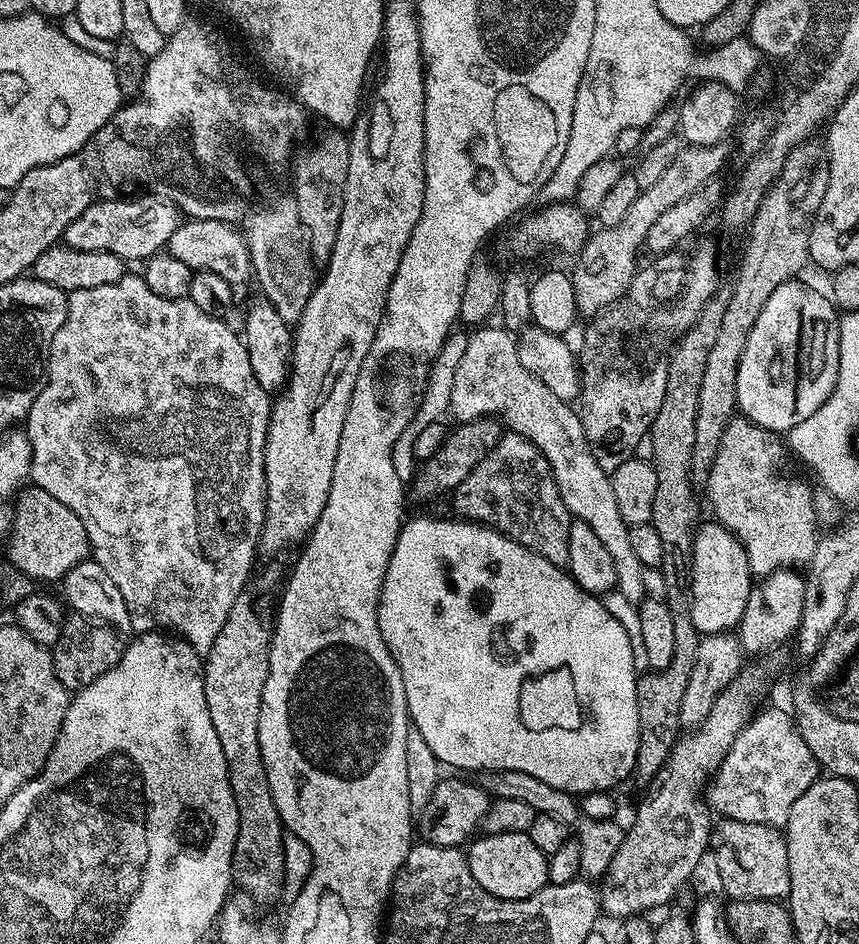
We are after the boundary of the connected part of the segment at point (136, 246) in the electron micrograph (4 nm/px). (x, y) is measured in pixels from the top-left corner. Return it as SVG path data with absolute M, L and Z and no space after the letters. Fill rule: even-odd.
M140 194L135 198L113 198L97 200L70 226L66 226L62 240L65 245L83 252L109 252L118 254L125 262L147 261L149 256L157 255L167 249L170 234L178 230L182 223L182 213L169 200L162 200L151 194Z

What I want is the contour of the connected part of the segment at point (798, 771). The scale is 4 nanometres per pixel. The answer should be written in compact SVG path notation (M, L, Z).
M766 708L759 712L739 732L719 768L713 773L706 788L706 802L715 813L717 811L725 819L782 828L787 825L790 806L809 789L813 781L819 779L820 767L789 711L787 713L782 708Z

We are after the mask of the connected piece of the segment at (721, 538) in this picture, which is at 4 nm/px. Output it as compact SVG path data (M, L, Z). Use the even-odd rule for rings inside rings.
M701 523L692 537L692 621L696 631L705 636L735 629L754 587L754 577L740 539L723 524L711 523Z

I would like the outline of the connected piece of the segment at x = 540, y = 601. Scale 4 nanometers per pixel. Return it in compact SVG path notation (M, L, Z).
M440 516L405 519L380 591L378 630L402 674L411 727L426 738L426 746L434 750L441 765L448 767L449 764L452 770L465 768L473 774L486 770L522 770L522 774L531 774L541 782L550 782L550 786L558 786L558 790L573 794L615 789L615 784L633 775L638 754L638 669L630 638L626 638L626 630L622 630L622 622L606 610L601 597L591 596L582 590L582 586L578 586L578 582L574 582L572 575L561 565L546 562L546 558L534 554L534 550L514 542L486 524L451 519L443 520Z

